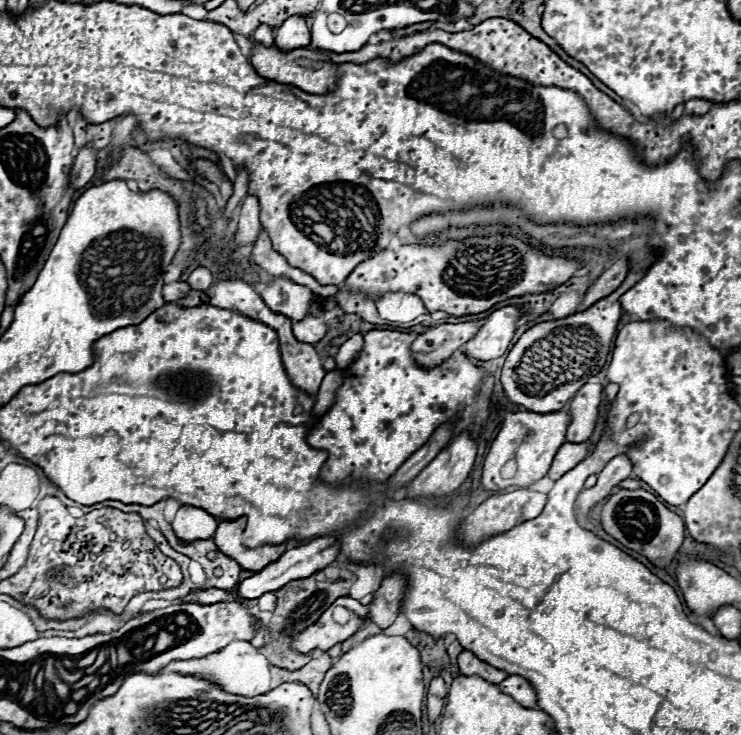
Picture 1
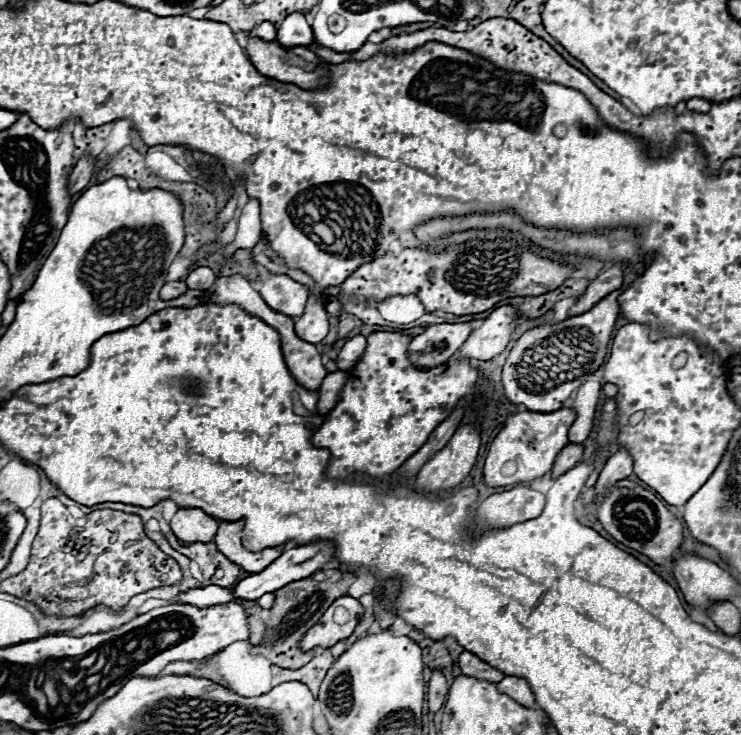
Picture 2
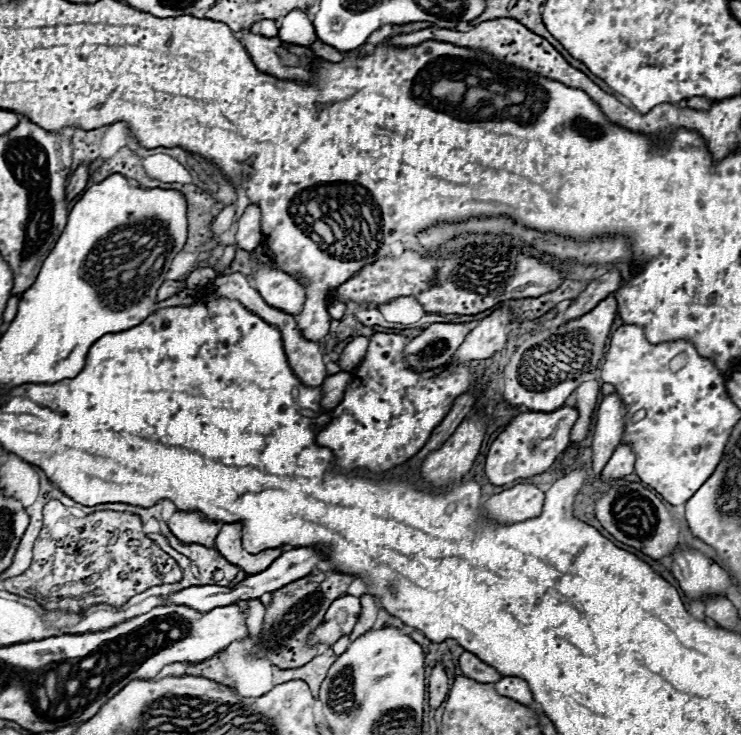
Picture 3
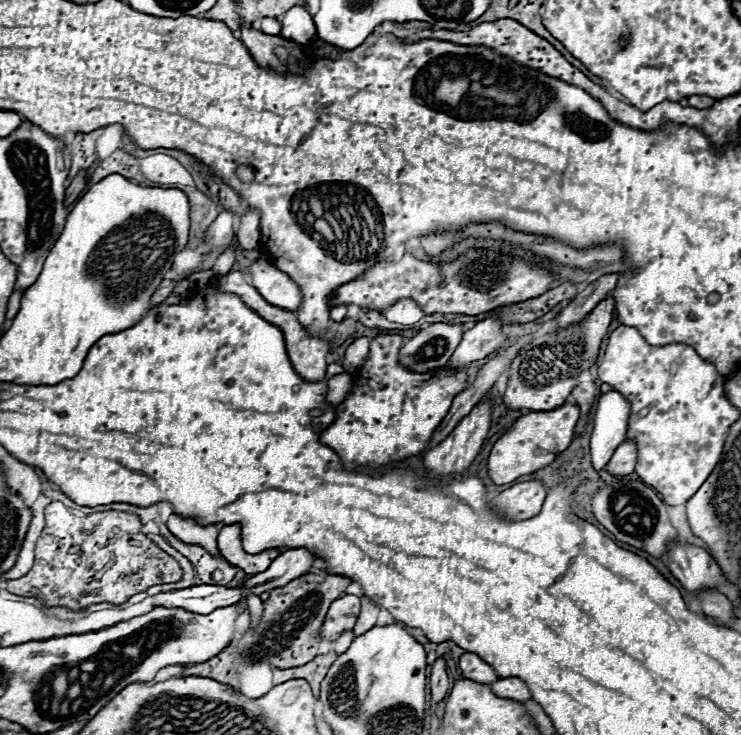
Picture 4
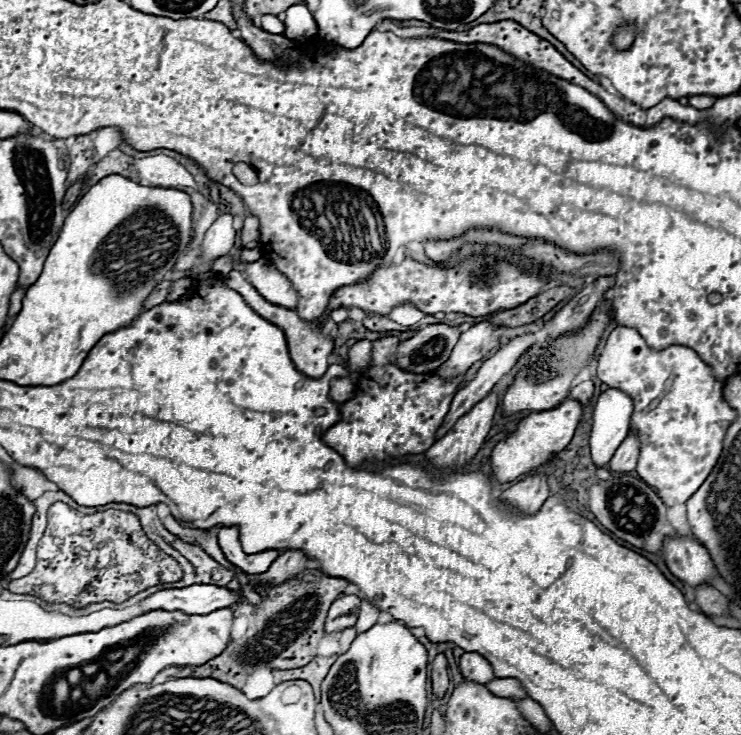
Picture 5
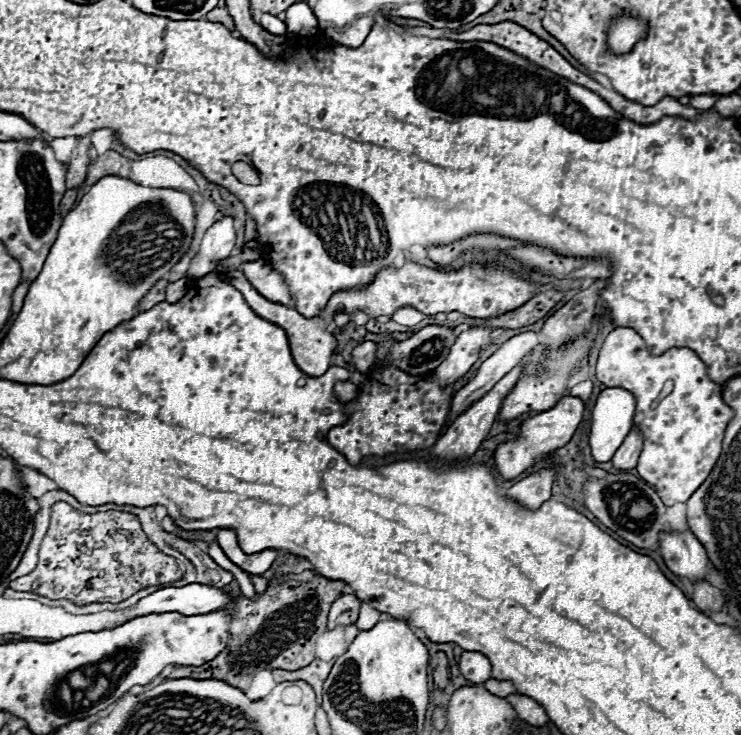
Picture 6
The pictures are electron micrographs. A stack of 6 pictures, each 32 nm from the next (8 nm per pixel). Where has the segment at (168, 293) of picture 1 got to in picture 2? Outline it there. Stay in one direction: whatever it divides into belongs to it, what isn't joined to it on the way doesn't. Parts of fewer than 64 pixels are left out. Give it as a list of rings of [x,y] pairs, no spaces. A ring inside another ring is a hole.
[[[166,282],[160,290],[160,298],[162,300],[172,300],[172,298],[178,298],[186,290],[188,290],[186,282]]]

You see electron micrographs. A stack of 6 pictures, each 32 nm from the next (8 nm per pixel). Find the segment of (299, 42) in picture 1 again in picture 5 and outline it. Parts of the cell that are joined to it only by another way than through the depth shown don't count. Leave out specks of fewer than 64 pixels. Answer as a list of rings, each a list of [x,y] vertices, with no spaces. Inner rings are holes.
[[[294,4],[286,10],[286,32],[284,36],[288,36],[290,40],[308,40],[312,36],[318,34],[318,26],[316,26],[316,20],[314,16],[310,14],[308,6],[306,4]]]

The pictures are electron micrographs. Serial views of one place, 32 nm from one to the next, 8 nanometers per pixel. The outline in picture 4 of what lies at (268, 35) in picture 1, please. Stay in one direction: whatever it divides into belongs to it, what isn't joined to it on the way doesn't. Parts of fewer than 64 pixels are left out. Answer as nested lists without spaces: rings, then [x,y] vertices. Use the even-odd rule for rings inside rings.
[[[266,16],[266,18],[260,18],[260,24],[258,24],[258,28],[262,30],[262,32],[268,32],[268,34],[280,34],[282,32],[282,24],[276,20],[276,18],[270,18],[270,16]]]

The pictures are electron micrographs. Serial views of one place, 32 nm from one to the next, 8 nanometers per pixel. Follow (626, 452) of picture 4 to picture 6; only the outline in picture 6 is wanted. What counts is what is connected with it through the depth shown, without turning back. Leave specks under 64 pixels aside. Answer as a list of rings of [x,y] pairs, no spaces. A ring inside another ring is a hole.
[[[634,426],[630,430],[630,434],[626,436],[626,440],[622,442],[622,446],[616,450],[614,458],[612,458],[612,464],[616,470],[632,470],[638,462],[638,456],[642,452],[642,432],[638,426]]]

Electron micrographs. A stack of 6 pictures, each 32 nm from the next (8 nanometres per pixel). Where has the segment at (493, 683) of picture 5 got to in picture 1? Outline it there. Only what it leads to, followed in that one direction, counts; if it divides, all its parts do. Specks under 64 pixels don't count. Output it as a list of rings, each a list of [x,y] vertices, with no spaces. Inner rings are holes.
[[[508,676],[506,680],[502,680],[498,684],[498,688],[512,696],[518,704],[522,704],[524,708],[534,708],[536,706],[536,694],[532,690],[532,686],[528,684],[528,680],[524,680],[522,676]]]

